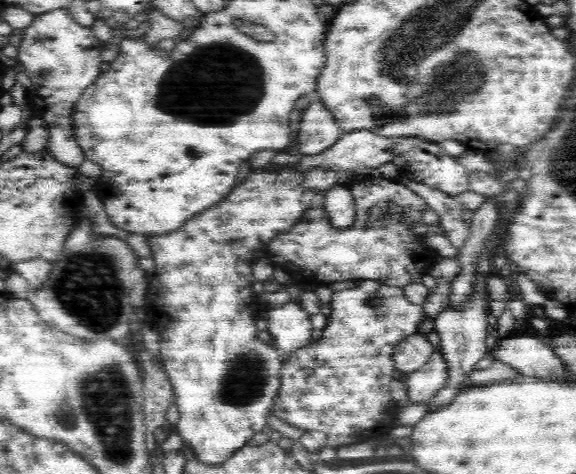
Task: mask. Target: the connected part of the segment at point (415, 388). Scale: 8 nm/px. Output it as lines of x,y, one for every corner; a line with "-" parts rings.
439,346
431,360
414,373
407,374
405,383
409,402
413,404
429,401
440,389
444,388
448,380
448,365

